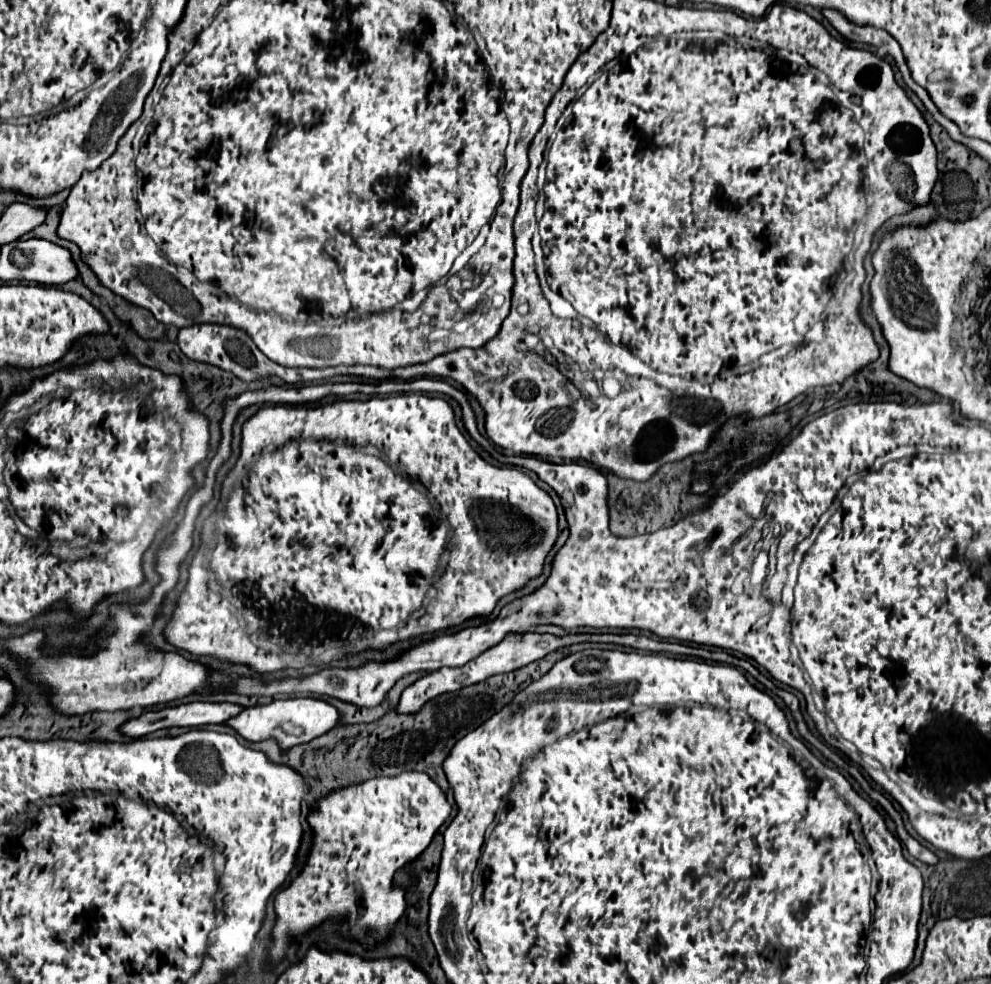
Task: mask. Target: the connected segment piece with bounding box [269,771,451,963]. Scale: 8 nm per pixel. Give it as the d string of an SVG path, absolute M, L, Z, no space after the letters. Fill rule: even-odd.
M401 773L397 777L375 777L359 785L349 785L345 789L333 791L327 799L311 805L307 815L317 839L315 847L307 859L305 869L299 877L293 879L289 889L281 891L275 897L277 925L273 929L273 947L269 951L269 959L275 963L285 955L285 943L291 937L301 939L303 933L311 929L311 925L319 925L329 917L345 919L343 935L351 935L359 939L365 947L373 947L379 939L385 939L393 929L393 923L405 911L405 891L393 887L393 875L405 863L413 861L421 855L431 843L435 831L447 821L451 815L451 805L445 799L445 793L425 775L425 773Z

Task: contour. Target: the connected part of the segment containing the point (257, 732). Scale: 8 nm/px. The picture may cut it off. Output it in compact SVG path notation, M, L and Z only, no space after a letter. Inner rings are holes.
M295 697L285 701L273 701L269 705L249 707L241 711L237 717L229 719L227 725L231 725L247 741L257 743L265 739L275 739L281 749L291 749L293 745L309 743L311 739L327 733L329 729L337 727L339 721L341 721L341 715L331 703L323 699L313 699L313 697Z

